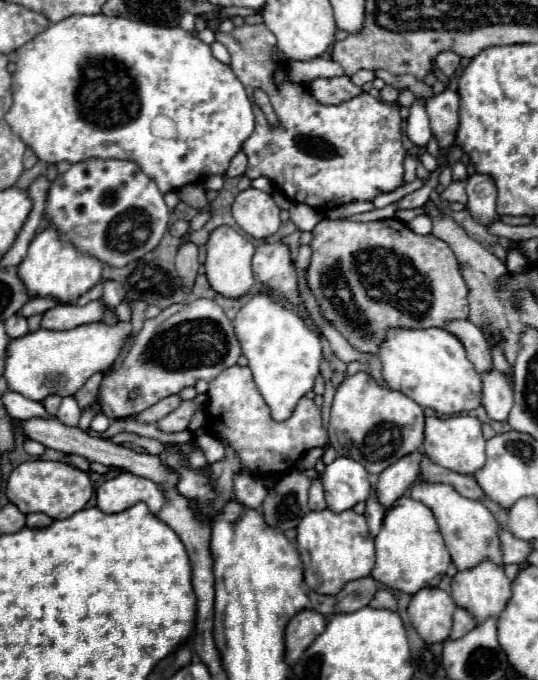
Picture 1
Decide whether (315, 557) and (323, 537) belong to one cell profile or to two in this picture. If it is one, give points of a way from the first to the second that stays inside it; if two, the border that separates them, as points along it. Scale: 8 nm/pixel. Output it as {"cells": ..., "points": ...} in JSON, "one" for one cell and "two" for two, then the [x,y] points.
{"cells":"one","points":[[322,548]]}

